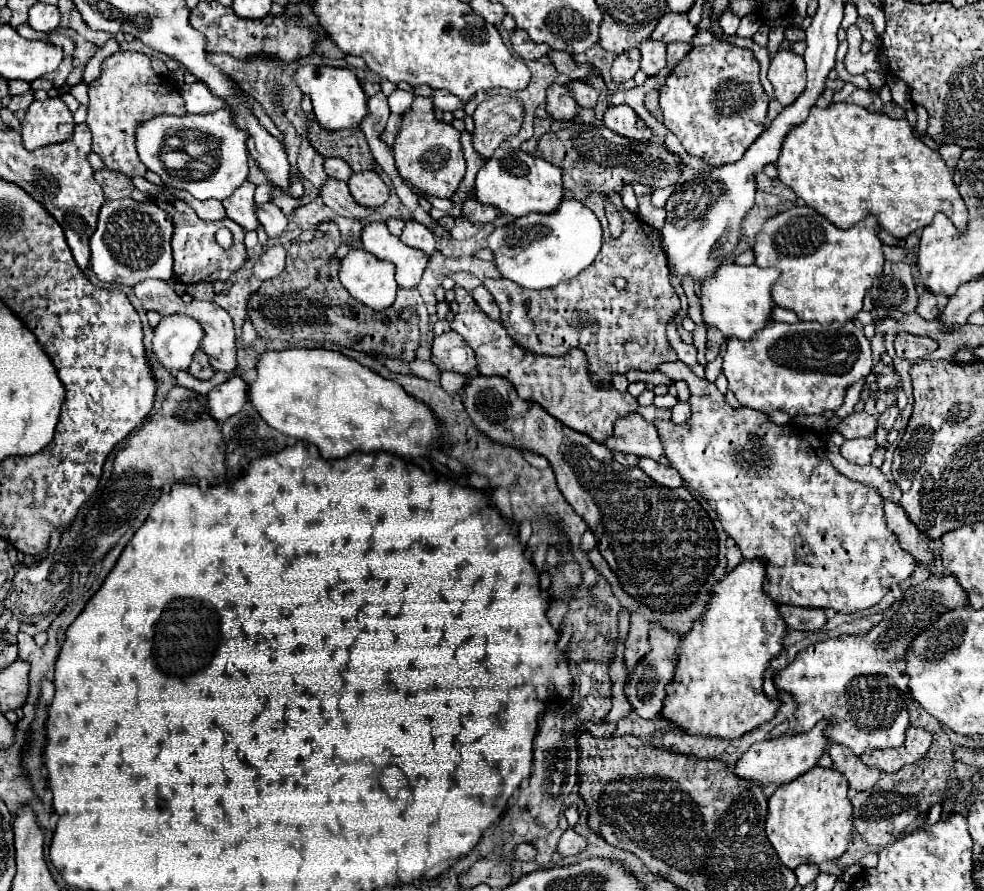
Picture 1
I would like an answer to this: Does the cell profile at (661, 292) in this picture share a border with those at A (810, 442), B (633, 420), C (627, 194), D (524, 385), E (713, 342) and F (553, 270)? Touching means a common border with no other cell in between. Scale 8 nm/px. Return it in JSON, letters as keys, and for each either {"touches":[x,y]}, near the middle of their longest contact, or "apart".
{"A":{"touches":[665,362]},"B":"apart","C":{"touches":[624,205]},"D":{"touches":[554,355]},"E":"apart","F":{"touches":[601,232]}}

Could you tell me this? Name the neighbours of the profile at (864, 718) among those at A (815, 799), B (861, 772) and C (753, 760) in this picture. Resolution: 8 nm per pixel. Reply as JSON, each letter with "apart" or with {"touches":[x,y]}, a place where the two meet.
{"A":"apart","B":{"touches":[845,747]},"C":{"touches":[813,726]}}

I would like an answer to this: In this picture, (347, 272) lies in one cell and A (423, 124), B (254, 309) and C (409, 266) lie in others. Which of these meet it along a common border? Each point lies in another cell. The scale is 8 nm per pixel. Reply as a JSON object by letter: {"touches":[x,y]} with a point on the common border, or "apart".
{"A":"apart","B":{"touches":[355,298]},"C":{"touches":[383,260]}}

